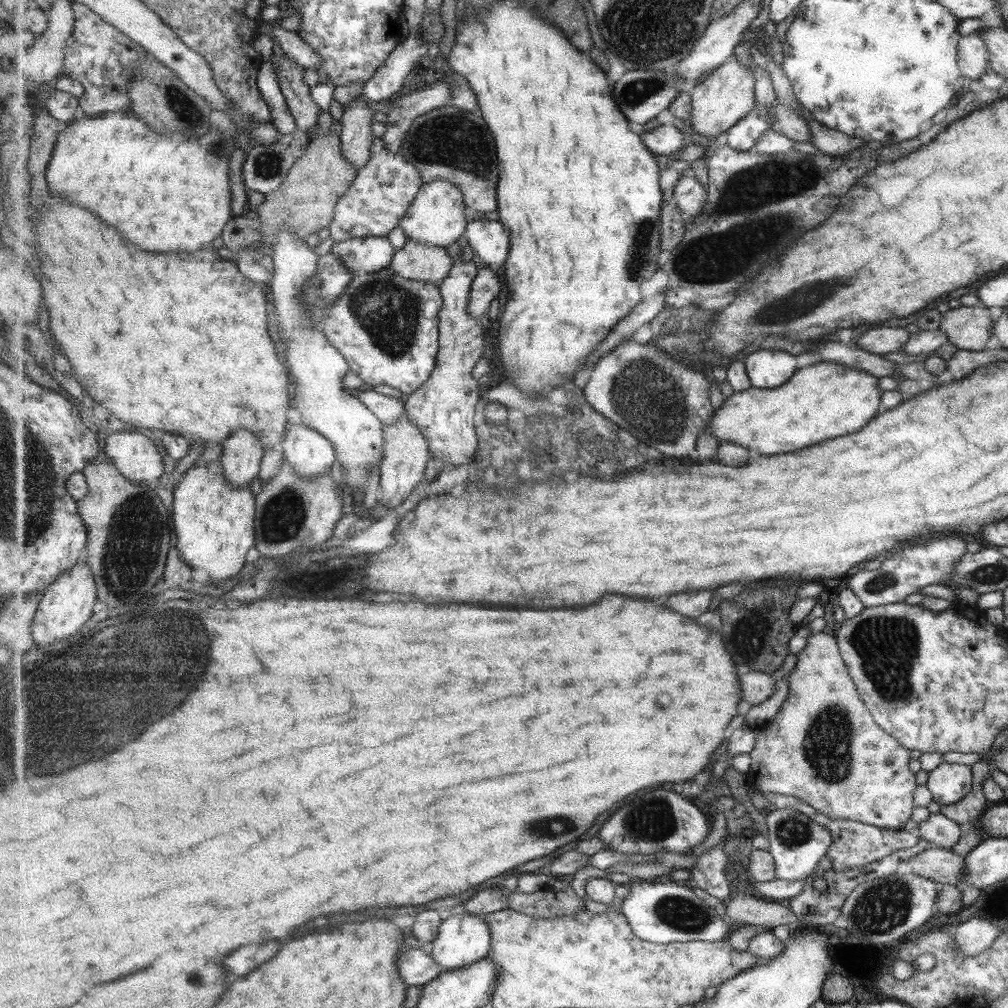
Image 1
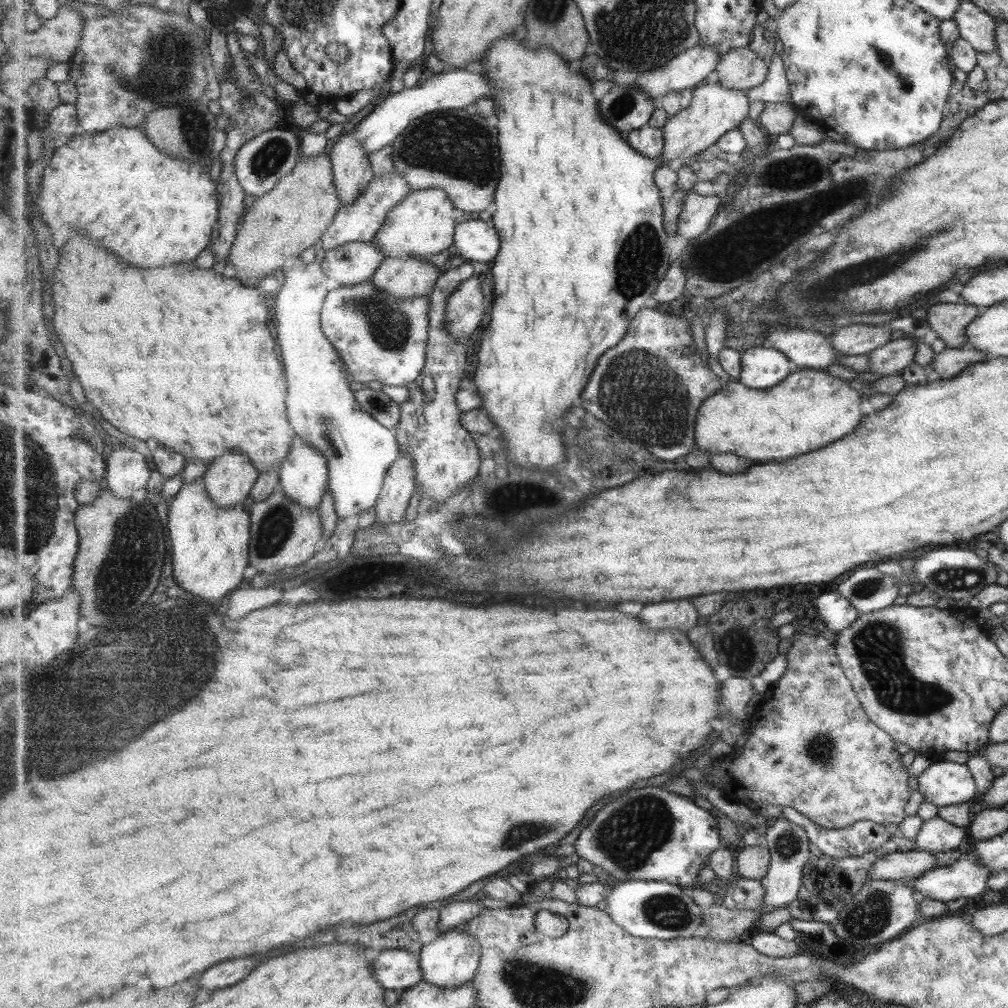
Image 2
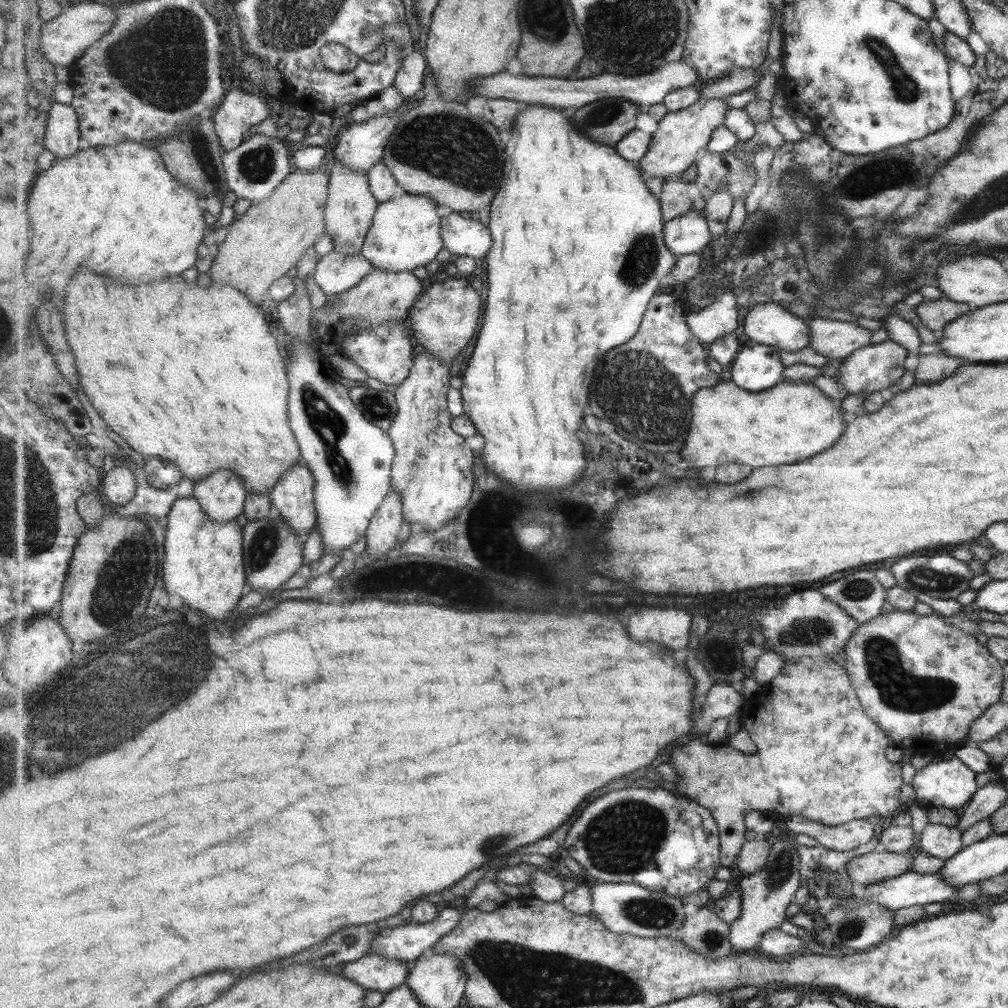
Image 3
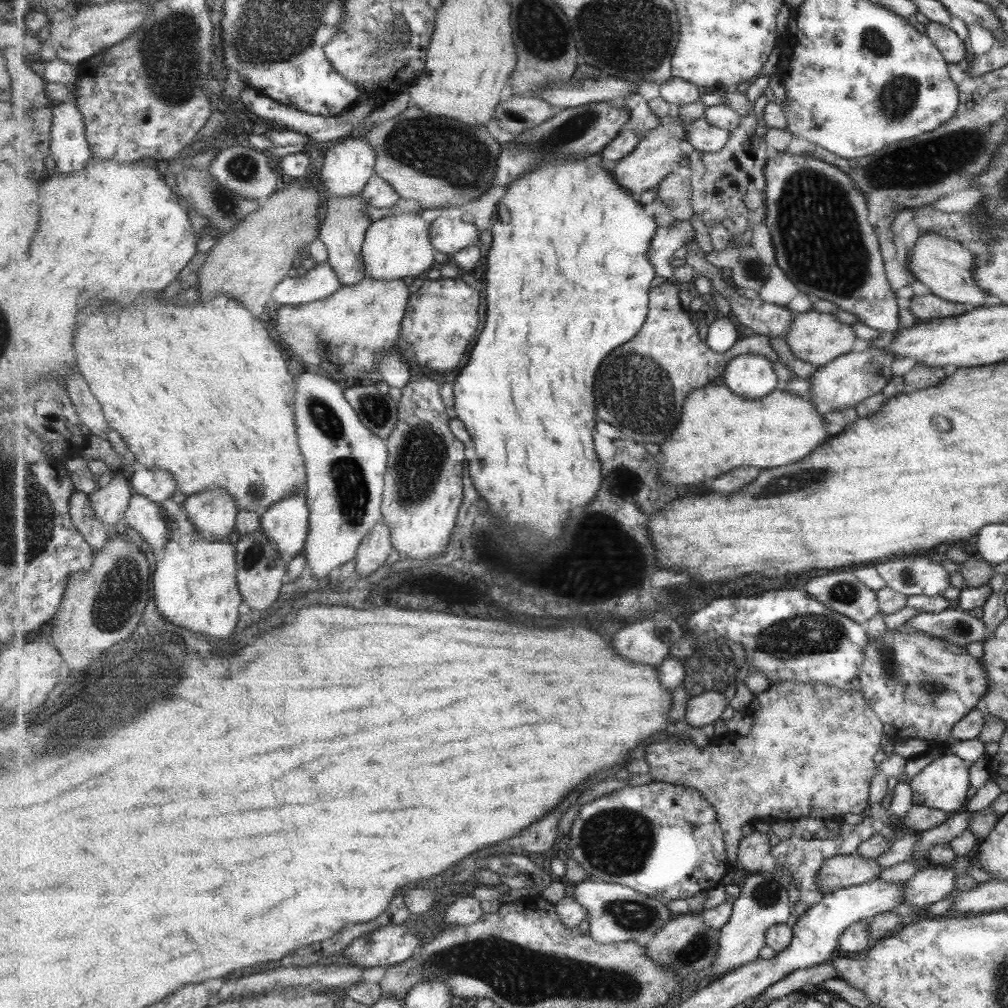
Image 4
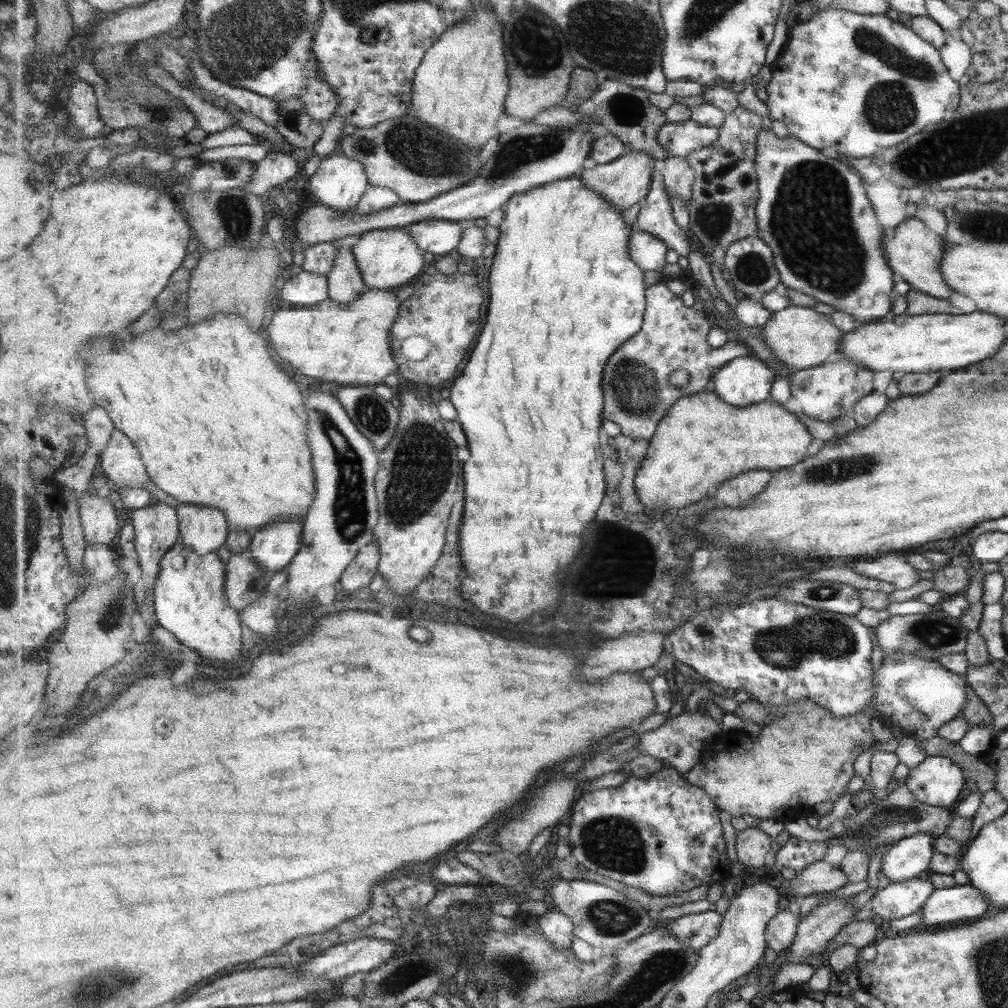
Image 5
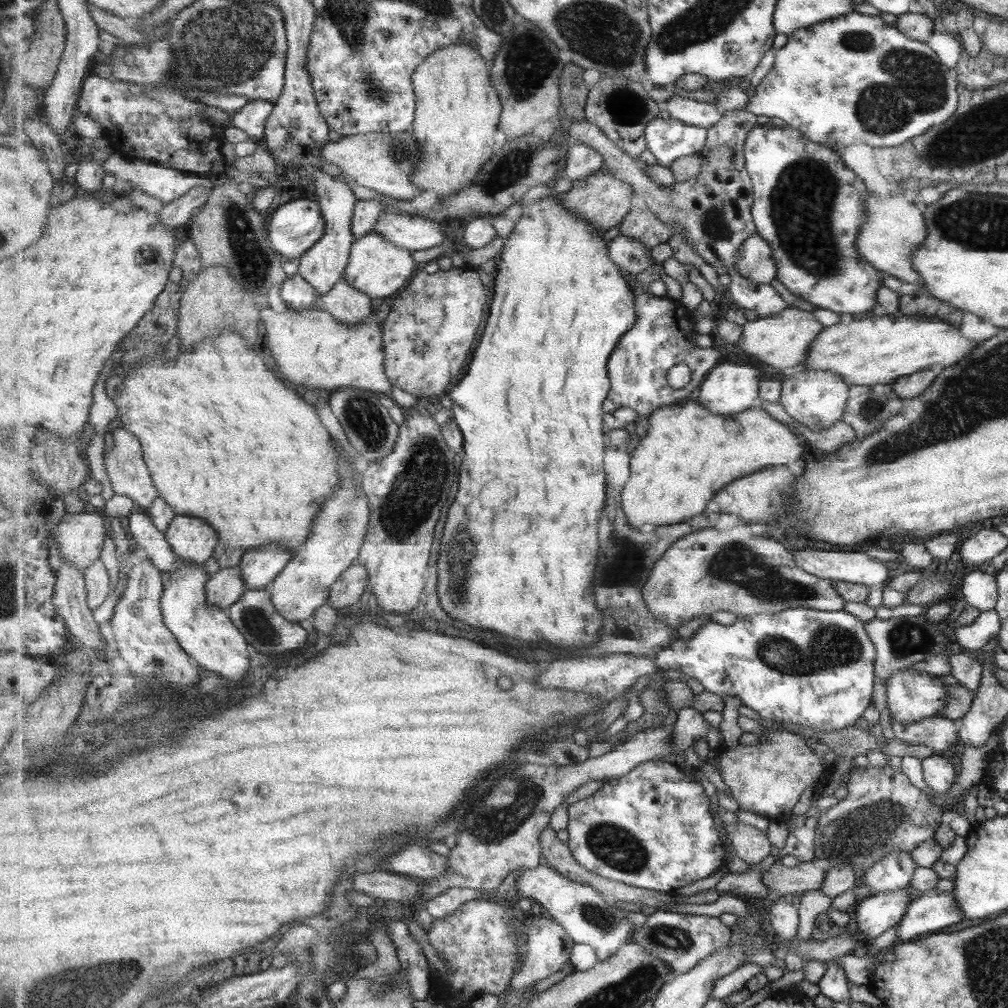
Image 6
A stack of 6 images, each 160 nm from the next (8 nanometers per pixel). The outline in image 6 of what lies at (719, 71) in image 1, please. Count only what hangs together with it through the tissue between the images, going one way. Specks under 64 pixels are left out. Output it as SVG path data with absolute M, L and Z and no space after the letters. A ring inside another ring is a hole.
M606 169L603 173L595 172L585 179L575 180L573 190L569 194L562 194L560 201L567 210L590 222L598 232L607 232L623 222L623 217L631 210L633 197L636 198L633 187Z

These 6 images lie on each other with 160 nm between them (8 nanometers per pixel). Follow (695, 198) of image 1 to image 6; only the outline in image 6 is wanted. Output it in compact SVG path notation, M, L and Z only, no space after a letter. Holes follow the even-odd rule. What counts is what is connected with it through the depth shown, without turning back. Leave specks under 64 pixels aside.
M619 234L609 244L609 258L624 273L633 276L643 271L650 271L653 264L650 247L636 238Z

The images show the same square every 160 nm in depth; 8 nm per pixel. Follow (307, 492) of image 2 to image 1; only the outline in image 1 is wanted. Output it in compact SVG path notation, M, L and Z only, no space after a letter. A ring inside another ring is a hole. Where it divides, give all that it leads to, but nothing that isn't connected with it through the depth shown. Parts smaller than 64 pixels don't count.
M289 423L280 448L286 462L301 478L317 478L332 472L338 462L333 443L302 423Z

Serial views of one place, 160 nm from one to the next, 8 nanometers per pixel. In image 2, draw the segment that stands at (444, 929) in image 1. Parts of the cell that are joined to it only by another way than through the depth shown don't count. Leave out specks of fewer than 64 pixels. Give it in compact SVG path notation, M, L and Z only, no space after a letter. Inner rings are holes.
M455 928L440 932L439 936L425 945L420 951L420 965L423 971L423 981L430 982L439 988L454 988L463 986L474 980L478 973L481 958L481 945L477 939L467 935L467 930Z

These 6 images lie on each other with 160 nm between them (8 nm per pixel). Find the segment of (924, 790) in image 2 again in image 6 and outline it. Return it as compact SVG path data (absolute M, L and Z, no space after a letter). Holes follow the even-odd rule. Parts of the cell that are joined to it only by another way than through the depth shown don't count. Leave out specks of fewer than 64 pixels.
M930 754L921 759L922 775L925 786L932 790L932 793L945 793L953 784L956 777L956 770L945 760L945 756L935 756Z

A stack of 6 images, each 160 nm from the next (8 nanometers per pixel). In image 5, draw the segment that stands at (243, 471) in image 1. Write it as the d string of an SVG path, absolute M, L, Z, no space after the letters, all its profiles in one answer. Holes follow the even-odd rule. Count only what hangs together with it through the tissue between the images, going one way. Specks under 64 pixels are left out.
M201 504L178 506L180 540L199 556L217 552L229 537L229 523L222 510Z

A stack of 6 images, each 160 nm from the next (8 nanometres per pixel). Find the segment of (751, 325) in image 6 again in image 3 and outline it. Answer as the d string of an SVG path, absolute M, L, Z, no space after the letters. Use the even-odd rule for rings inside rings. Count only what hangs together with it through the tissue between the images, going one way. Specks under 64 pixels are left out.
M815 317L810 321L810 347L829 360L842 360L849 357L854 350L869 345L871 331L857 326L856 322L838 321L837 319Z

